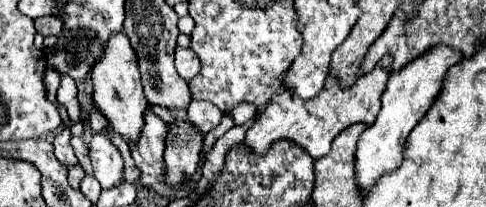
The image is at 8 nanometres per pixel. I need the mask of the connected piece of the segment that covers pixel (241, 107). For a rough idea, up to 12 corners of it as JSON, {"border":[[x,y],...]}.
{"border":[[239,103],[231,111],[235,125],[253,119],[257,105]]}

